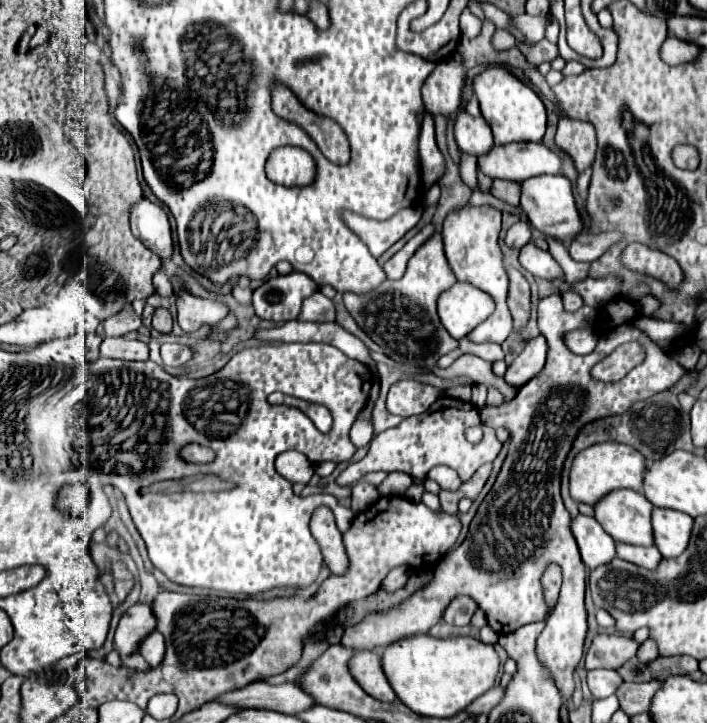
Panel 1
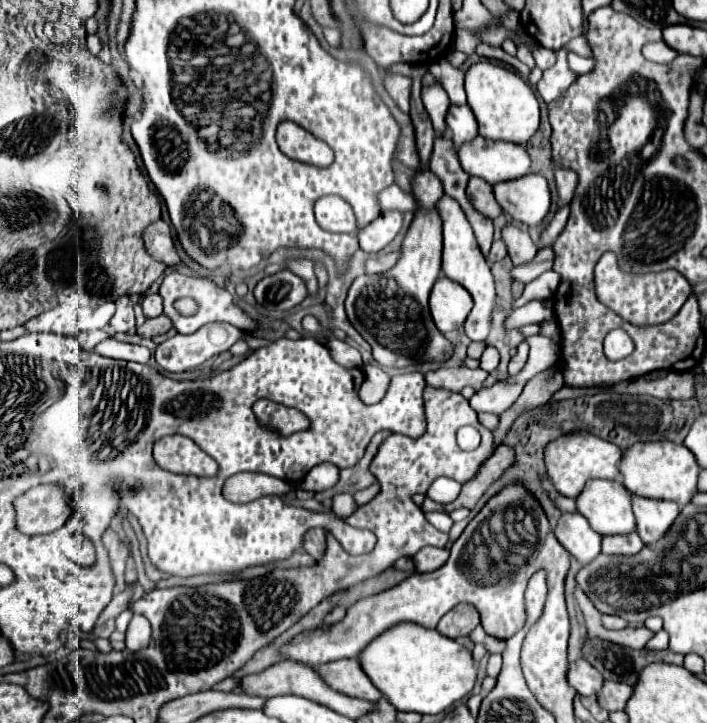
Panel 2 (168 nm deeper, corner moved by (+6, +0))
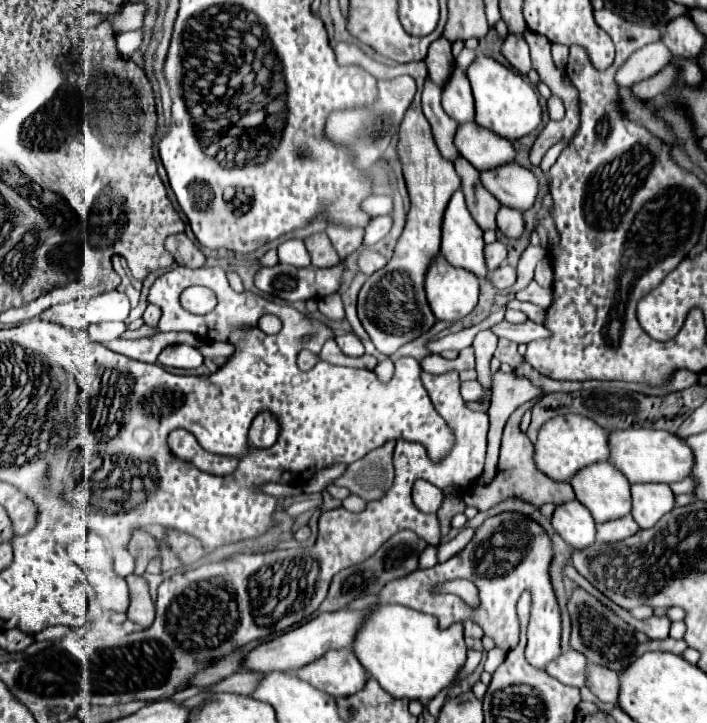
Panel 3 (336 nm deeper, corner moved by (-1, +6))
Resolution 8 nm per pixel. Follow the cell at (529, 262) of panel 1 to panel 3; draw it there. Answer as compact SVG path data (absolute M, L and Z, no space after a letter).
M502 206L496 214L496 224L498 224L498 230L504 232L504 236L508 238L518 238L524 230L524 220L522 220L522 214L518 210L512 210L508 206Z

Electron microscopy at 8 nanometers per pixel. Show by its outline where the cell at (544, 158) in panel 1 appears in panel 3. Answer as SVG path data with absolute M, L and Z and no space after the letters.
M476 122L458 124L458 130L454 134L454 146L476 170L496 168L500 164L512 162L516 156L514 146L506 138L496 136Z

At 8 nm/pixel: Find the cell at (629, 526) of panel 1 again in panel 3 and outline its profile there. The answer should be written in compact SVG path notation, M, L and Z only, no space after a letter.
M610 462L584 466L584 470L572 476L570 486L574 488L576 500L590 510L596 522L622 518L632 510L630 484Z

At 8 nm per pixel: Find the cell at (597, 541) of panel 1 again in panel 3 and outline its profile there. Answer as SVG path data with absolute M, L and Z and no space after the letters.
M578 500L556 506L552 514L552 528L566 544L576 550L582 550L596 540L594 518Z

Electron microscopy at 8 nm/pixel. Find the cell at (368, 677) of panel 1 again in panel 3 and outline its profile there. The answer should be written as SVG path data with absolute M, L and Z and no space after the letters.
M352 648L328 650L328 654L324 654L316 662L300 668L296 676L334 698L360 692L364 688L364 682L368 680L368 674L354 656Z

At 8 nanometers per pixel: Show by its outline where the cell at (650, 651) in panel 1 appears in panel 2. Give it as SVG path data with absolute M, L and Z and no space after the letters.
M659 630L649 642L647 642L647 650L665 650L667 648L667 644L669 644L669 636L667 636L667 632L665 630Z

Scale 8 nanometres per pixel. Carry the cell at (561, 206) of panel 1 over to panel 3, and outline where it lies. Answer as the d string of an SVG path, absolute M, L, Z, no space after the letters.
M508 162L492 170L482 170L480 182L502 206L520 212L528 210L538 194L536 176L530 170L518 166L516 162Z

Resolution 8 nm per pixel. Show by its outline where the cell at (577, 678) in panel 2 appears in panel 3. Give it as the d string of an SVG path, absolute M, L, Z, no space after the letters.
M568 650L568 652L562 652L560 658L548 662L546 672L552 678L556 678L556 680L560 680L568 686L582 688L584 686L586 664L588 664L588 660L584 658L584 654L578 654L576 650Z

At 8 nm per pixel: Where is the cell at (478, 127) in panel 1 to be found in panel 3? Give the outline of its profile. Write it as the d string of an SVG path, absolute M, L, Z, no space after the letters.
M454 66L448 82L442 88L442 108L458 124L474 120L474 98L466 74Z

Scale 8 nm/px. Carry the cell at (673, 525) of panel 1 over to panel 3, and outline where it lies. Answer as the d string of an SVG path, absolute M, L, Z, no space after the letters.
M632 484L632 518L640 528L652 528L672 508L674 494L668 484Z

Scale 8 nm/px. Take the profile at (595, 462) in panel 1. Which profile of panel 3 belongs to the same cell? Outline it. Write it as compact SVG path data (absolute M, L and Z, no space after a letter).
M558 414L544 422L538 432L538 440L534 444L534 462L540 472L544 472L552 480L568 482L580 468L608 460L608 434L590 418L580 414Z

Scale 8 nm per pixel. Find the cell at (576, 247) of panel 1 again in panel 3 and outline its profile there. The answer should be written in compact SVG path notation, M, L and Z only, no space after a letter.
M504 264L504 266L500 266L498 270L488 272L486 280L488 280L492 286L496 286L498 290L504 290L504 288L510 288L510 286L514 284L514 280L516 280L516 270L510 268L508 264Z

